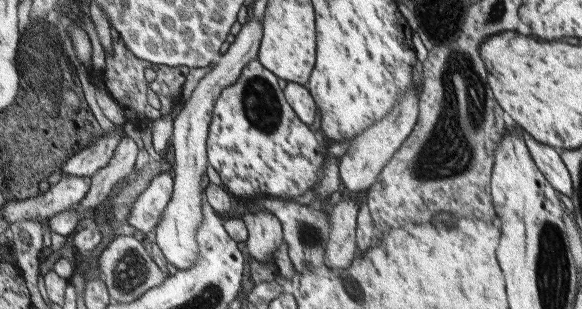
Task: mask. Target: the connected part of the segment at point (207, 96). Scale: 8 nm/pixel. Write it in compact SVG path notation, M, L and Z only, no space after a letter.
M256 17L250 22L244 19L240 33L235 36L234 43L229 45L228 52L220 57L220 63L212 66L212 71L200 79L190 99L182 101L180 111L174 115L173 132L170 138L175 154L173 193L155 229L156 243L167 258L167 262L173 264L177 270L188 270L194 266L200 252L196 242L196 231L204 220L202 176L206 174L208 168L206 138L210 132L210 118L214 114L216 99L225 88L232 86L241 77L243 69L250 61L259 57L259 47L262 46L263 24Z

